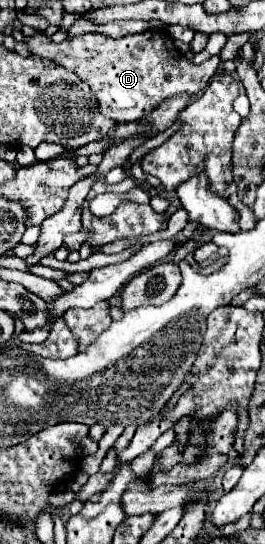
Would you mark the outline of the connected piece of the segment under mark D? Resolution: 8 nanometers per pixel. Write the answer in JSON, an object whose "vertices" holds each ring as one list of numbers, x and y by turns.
{"vertices":[[156,30,122,36,118,40,90,32,72,40,64,40,62,44,52,44,50,38,38,34,26,42,32,54,66,66,66,70,82,78,82,82,86,82,96,94,100,114,116,122,136,122,138,118,146,116,158,102,174,94,198,94,208,86,220,64,220,56,212,56,202,64,194,64,190,58,176,50,170,36]]}

